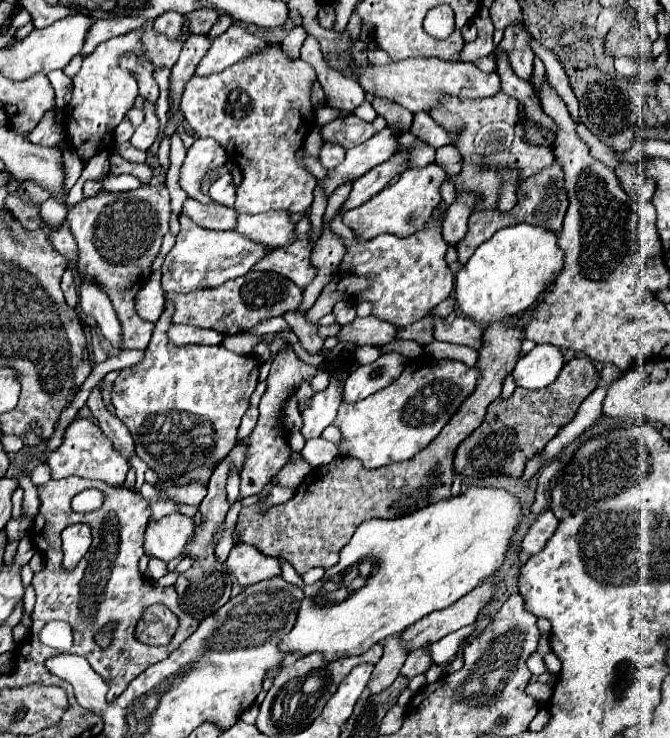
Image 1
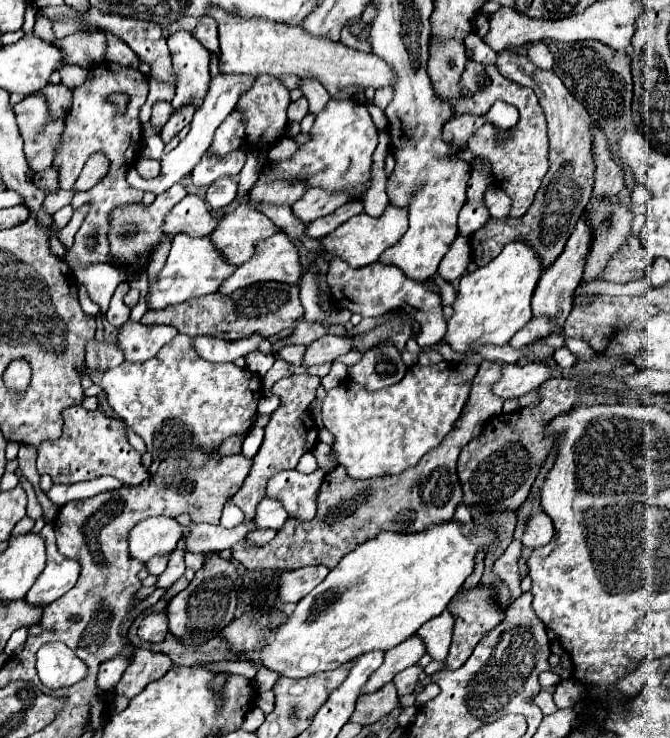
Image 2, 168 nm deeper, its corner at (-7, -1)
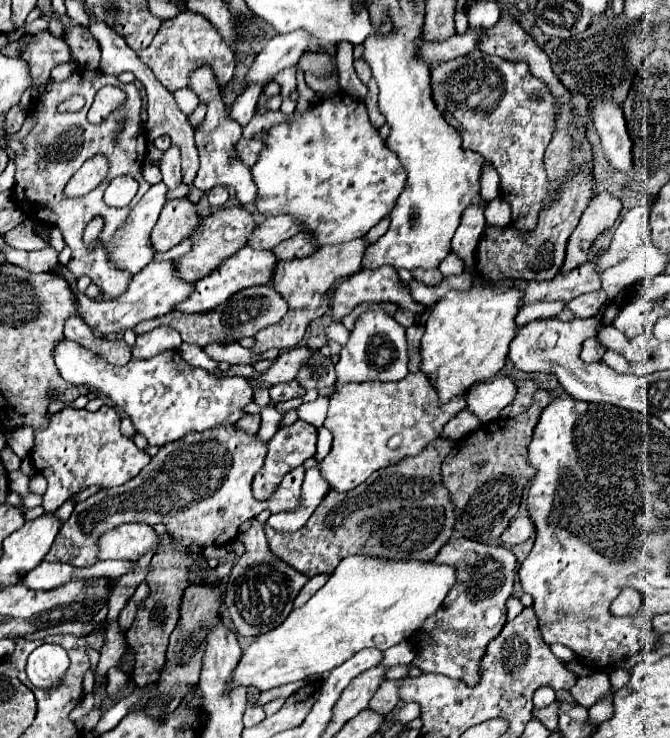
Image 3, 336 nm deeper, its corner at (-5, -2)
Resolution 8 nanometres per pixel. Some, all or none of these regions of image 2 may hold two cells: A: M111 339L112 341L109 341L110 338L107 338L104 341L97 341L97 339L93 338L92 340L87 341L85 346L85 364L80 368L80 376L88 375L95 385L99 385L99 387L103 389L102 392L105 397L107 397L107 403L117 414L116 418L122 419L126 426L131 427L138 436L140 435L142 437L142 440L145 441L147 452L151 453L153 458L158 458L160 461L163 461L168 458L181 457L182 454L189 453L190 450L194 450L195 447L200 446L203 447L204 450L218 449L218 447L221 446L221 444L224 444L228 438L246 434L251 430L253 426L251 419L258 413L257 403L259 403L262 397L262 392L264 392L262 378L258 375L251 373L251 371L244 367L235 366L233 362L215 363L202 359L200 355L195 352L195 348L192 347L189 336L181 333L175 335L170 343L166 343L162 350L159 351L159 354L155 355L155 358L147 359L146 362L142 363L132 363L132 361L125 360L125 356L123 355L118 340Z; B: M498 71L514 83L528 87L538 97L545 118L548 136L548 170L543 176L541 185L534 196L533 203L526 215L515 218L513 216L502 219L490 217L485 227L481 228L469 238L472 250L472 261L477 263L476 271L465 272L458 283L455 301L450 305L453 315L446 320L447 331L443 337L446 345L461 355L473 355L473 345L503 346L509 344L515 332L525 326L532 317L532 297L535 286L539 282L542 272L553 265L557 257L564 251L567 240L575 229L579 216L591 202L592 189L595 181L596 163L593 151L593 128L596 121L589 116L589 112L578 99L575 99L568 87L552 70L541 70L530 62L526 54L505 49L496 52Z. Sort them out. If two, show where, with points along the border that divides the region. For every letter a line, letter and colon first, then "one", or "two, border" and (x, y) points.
A: two, border (126, 360), (116, 366), (105, 369), (94, 369), (85, 364)
B: two, border (478, 267), (497, 256), (509, 242), (520, 240), (534, 251), (542, 271)

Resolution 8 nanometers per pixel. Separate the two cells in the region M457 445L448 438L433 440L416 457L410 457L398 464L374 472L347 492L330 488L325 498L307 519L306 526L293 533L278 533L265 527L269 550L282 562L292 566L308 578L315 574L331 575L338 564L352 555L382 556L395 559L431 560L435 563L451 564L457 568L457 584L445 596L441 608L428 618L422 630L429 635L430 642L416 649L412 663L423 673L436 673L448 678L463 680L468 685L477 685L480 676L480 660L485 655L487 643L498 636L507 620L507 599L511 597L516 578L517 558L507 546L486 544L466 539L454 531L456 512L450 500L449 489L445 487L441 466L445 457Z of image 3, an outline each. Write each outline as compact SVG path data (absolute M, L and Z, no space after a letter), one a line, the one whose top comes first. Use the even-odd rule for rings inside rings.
M448 438L433 440L416 457L407 458L398 464L374 472L365 482L352 490L338 492L330 488L303 528L293 533L278 533L270 527L265 527L270 552L308 578L315 574L331 575L343 558L352 555L414 560L434 559L455 533L456 512L453 501L450 500L449 489L443 484L441 475L442 462L455 445L457 441Z
M455 532L448 544L434 557L435 563L451 564L457 568L457 584L445 596L441 608L428 618L422 630L429 635L430 642L424 647L416 649L412 663L423 673L436 673L448 678L463 680L468 685L477 685L480 676L480 660L485 655L487 643L494 636L498 636L507 620L507 599L511 597L516 578L517 558L507 546L496 543L486 544L478 540L466 539Z

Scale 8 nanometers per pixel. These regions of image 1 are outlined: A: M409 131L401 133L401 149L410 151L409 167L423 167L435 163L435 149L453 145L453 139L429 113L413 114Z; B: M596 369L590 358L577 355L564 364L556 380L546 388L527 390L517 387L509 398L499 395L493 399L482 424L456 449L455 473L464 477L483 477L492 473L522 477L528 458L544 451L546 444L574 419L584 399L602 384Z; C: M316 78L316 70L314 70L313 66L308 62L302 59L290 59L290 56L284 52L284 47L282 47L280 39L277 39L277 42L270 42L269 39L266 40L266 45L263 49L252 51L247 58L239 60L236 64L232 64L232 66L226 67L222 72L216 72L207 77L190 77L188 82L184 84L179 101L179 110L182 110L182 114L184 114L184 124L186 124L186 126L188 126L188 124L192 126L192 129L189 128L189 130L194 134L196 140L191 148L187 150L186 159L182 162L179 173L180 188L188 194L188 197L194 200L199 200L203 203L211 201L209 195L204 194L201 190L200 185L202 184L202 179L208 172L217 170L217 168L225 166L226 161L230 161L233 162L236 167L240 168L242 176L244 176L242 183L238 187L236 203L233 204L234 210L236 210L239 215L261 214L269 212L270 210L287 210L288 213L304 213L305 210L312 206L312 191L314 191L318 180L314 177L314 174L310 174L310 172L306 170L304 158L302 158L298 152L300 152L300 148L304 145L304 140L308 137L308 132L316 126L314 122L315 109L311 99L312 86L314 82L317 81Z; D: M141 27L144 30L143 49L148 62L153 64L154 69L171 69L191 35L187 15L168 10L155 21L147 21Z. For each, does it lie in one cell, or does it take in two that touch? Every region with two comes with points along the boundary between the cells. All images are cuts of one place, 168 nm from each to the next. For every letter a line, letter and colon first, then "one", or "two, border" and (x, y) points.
A: two, border (409, 131), (422, 140), (435, 148)
B: one
C: two, border (196, 138), (198, 136), (212, 137), (225, 151), (227, 160)
D: two, border (183, 15), (180, 35), (174, 38), (157, 31), (152, 26), (152, 22)

